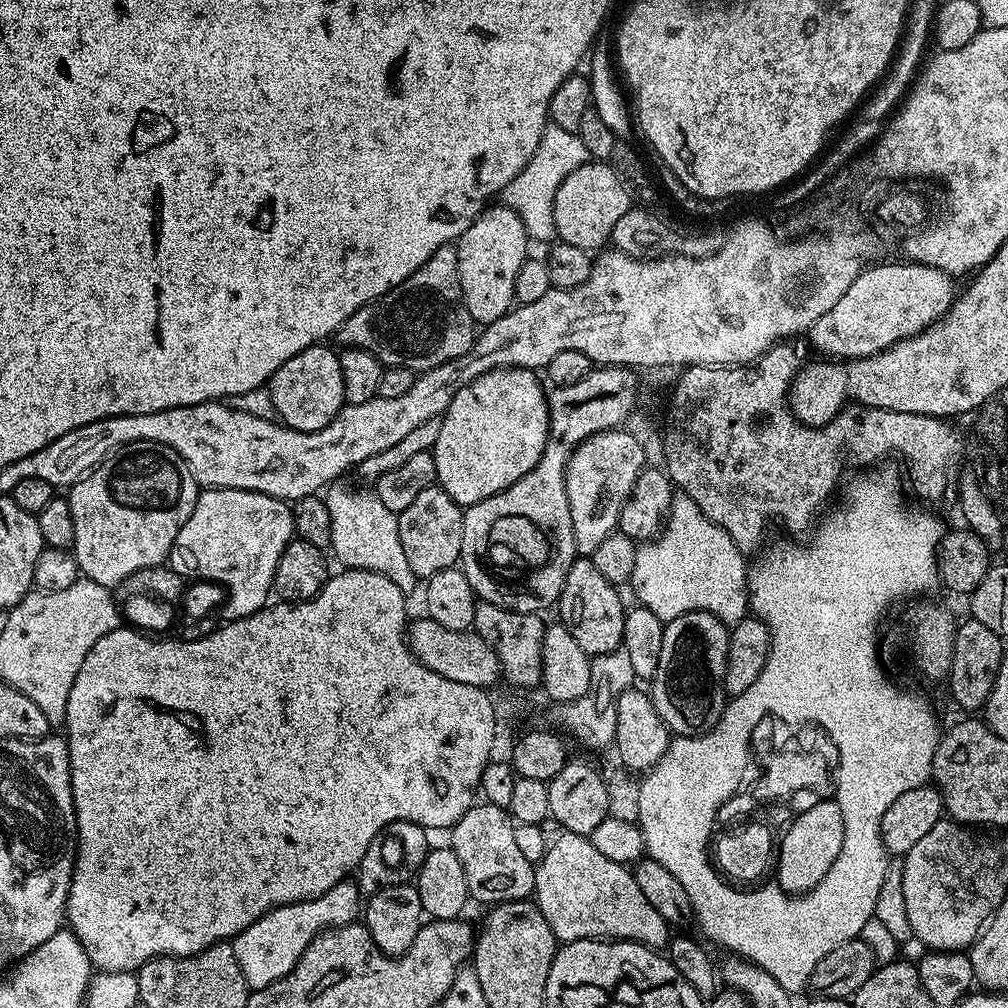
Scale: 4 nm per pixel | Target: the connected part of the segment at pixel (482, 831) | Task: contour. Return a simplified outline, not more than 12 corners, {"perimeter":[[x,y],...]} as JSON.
{"perimeter":[[473,803],[450,829],[468,895],[529,899],[536,870],[507,808]]}

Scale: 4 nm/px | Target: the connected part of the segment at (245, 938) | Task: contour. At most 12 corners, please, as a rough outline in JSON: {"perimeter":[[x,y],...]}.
{"perimeter":[[351,879],[283,904],[230,943],[249,989],[286,978],[320,932],[353,923]]}

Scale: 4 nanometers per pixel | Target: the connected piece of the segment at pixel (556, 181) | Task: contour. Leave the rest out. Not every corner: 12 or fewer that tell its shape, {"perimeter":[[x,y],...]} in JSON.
{"perimeter":[[545,128],[502,203],[529,241],[557,239],[554,196],[589,163],[577,132]]}

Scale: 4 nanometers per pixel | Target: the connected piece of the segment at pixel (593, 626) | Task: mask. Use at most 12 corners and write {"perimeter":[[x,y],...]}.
{"perimeter":[[577,558],[559,623],[589,658],[624,643],[626,604],[590,558]]}

